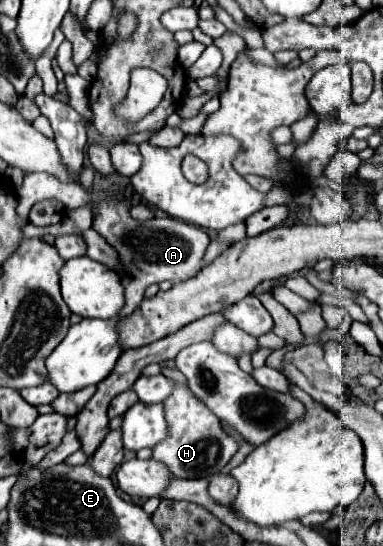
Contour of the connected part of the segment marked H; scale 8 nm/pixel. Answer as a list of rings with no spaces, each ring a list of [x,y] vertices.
[[[175,383],[171,397],[163,401],[163,407],[169,435],[161,441],[161,445],[155,445],[153,459],[165,463],[173,477],[209,479],[211,475],[219,473],[237,453],[237,441],[223,431],[219,419],[189,391],[187,383]]]

